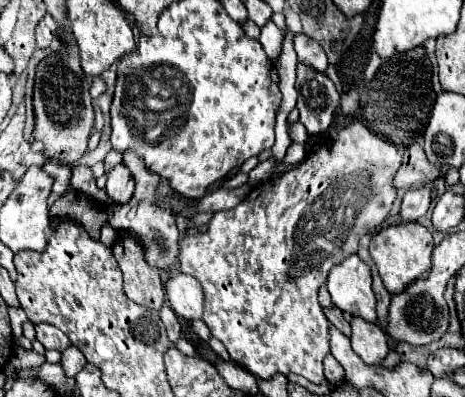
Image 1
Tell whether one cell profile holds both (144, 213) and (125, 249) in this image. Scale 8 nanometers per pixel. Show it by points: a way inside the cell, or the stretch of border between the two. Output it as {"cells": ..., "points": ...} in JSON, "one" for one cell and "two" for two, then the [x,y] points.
{"cells":"two","points":[[127,234],[134,235],[141,242],[149,265],[159,269],[164,276]]}

